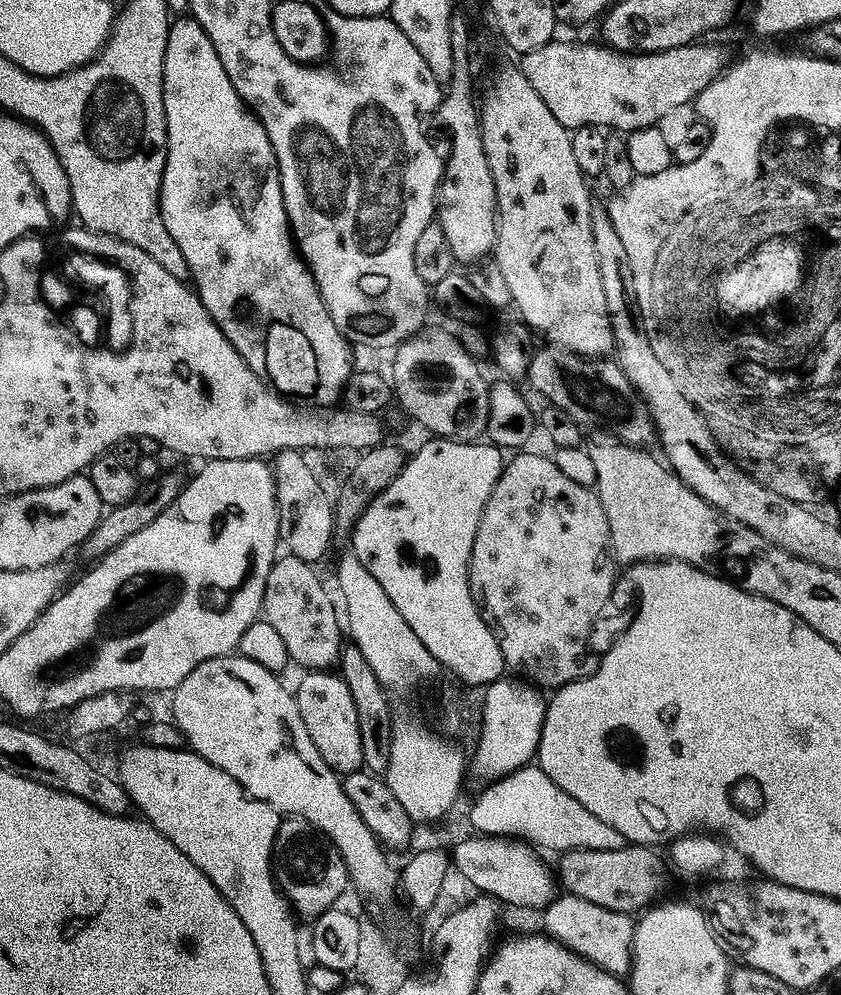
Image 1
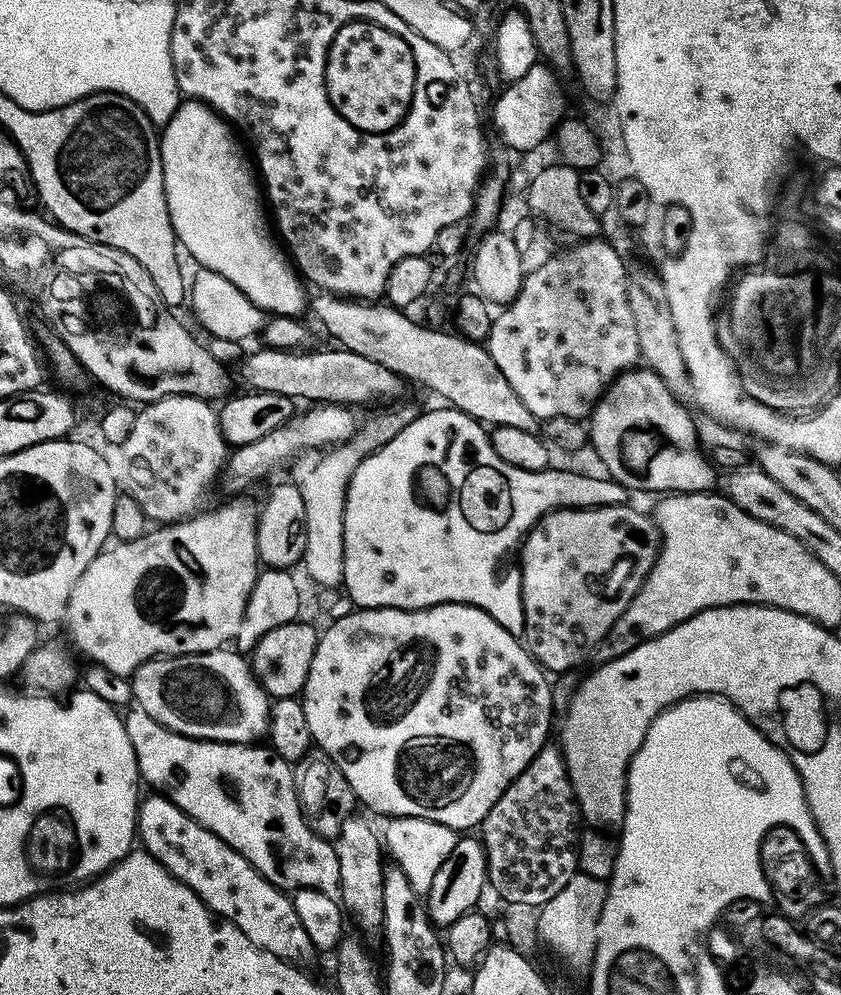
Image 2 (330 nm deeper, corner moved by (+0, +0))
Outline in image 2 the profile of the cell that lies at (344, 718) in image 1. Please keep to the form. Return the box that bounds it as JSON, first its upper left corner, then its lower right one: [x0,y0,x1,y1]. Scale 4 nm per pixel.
[302,604,554,830]

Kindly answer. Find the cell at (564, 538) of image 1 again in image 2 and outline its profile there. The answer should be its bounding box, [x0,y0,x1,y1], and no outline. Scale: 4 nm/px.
[519,503,660,674]

